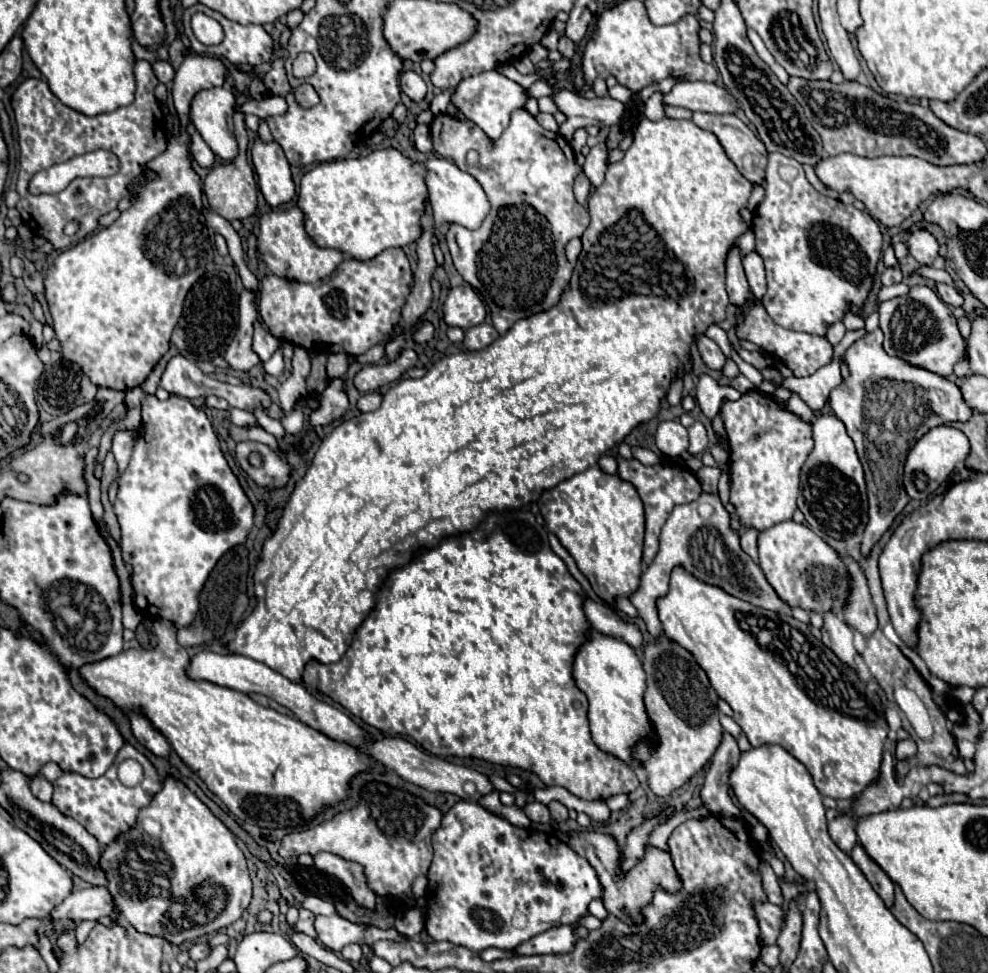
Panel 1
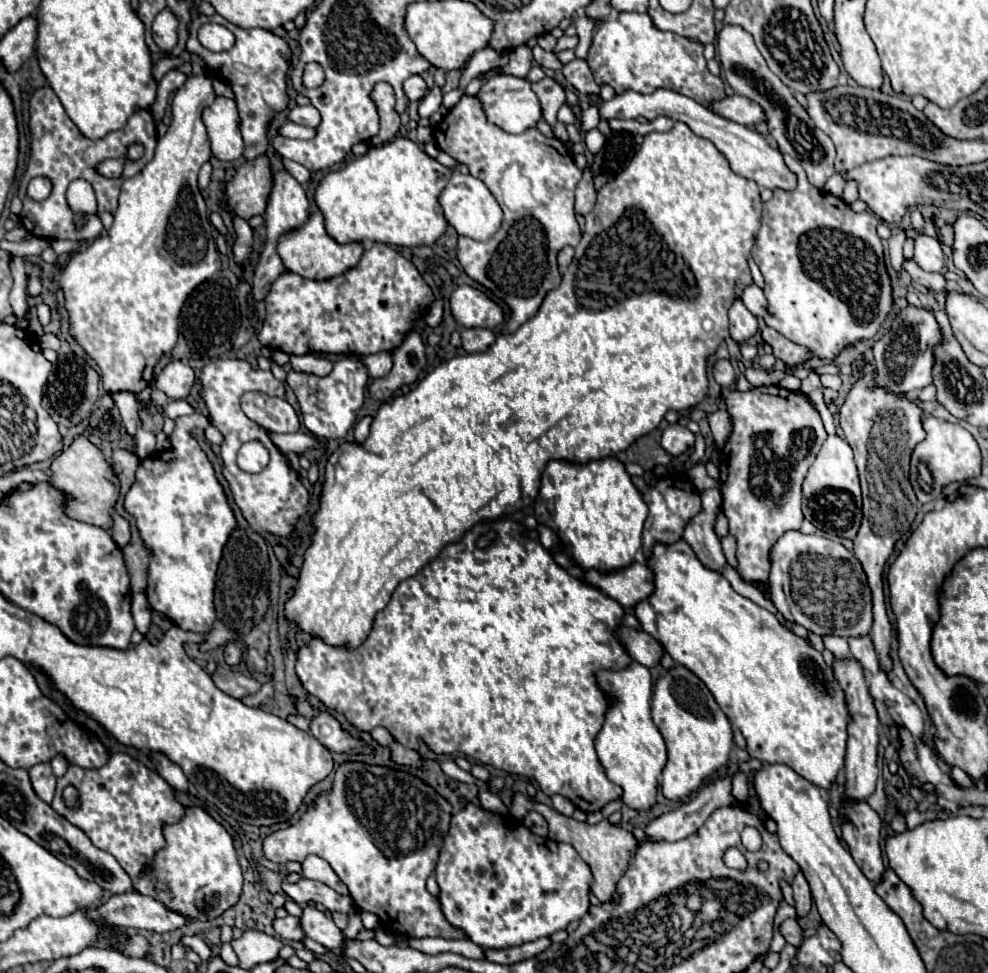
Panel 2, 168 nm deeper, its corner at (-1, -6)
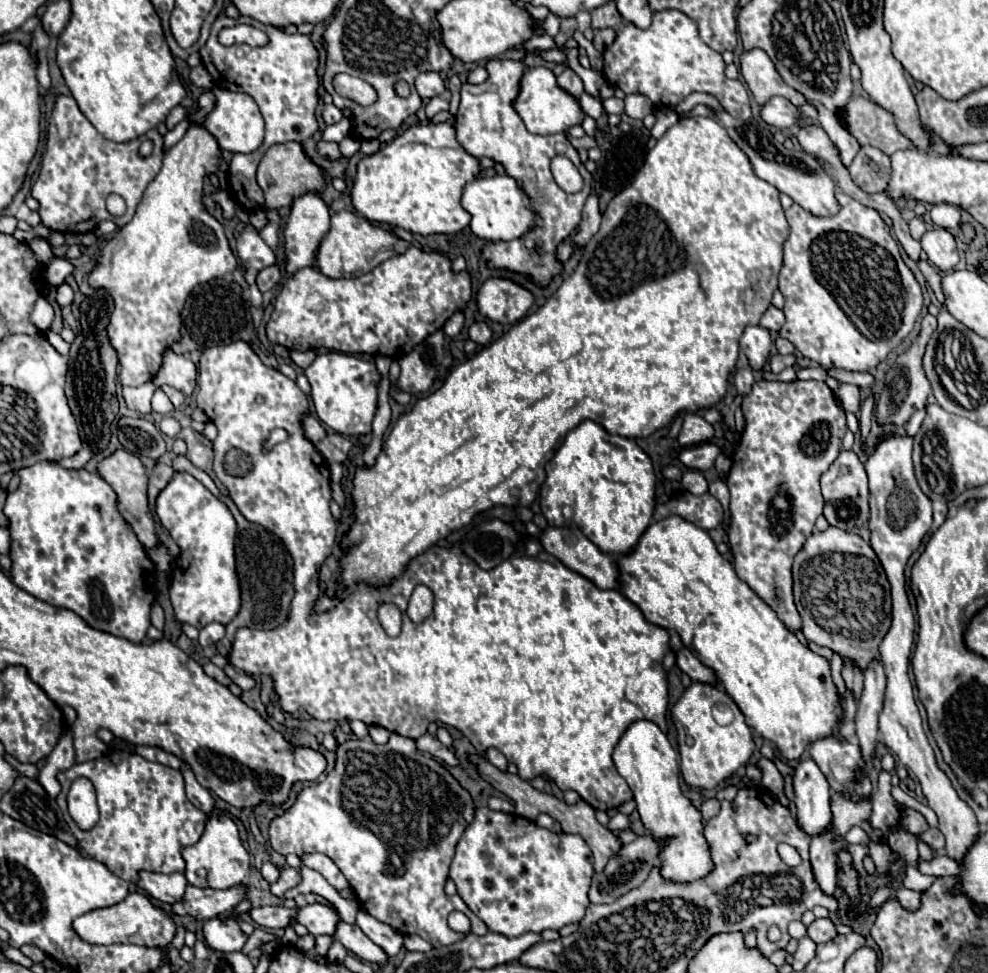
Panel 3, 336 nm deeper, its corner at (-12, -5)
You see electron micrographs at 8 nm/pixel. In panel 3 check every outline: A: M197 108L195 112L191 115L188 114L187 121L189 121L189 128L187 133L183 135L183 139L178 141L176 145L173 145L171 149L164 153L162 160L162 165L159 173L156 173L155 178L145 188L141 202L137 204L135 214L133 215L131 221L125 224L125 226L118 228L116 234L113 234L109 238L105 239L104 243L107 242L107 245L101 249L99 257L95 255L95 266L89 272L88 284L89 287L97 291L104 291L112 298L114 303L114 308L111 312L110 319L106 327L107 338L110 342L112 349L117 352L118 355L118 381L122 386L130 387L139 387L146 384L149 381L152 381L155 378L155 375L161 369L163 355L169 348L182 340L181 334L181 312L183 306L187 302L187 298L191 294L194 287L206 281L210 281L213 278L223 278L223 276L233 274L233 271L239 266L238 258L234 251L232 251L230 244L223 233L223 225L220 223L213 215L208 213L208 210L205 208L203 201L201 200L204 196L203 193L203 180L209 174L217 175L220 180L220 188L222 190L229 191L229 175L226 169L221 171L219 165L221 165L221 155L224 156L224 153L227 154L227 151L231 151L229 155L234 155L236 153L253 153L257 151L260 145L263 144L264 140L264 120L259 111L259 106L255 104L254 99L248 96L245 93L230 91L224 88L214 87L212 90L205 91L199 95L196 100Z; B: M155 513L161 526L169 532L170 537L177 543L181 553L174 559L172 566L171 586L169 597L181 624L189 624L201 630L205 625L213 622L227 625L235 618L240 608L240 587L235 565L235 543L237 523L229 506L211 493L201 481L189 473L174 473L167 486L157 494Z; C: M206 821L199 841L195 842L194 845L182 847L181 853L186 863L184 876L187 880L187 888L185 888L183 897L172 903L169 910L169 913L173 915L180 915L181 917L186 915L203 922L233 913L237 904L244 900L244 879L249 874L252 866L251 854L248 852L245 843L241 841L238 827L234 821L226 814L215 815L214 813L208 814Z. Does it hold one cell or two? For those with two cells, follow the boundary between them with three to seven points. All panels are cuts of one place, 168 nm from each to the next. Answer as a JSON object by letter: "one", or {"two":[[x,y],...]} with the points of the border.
{"A":{"two":[[212,90],[215,105],[206,115],[203,126],[214,137],[223,153]]},"B":"one","C":{"two":[[187,884],[201,888],[210,887],[218,889],[242,885]]}}

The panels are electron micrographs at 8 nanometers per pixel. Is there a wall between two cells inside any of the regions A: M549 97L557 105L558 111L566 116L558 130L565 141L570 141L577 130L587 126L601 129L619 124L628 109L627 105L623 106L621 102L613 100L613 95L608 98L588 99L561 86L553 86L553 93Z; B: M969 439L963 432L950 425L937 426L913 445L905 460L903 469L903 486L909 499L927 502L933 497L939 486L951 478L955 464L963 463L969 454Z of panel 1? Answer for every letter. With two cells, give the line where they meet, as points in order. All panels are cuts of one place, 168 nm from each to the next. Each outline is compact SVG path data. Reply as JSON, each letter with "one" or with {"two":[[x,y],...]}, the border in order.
{"A":"one","B":"one"}

